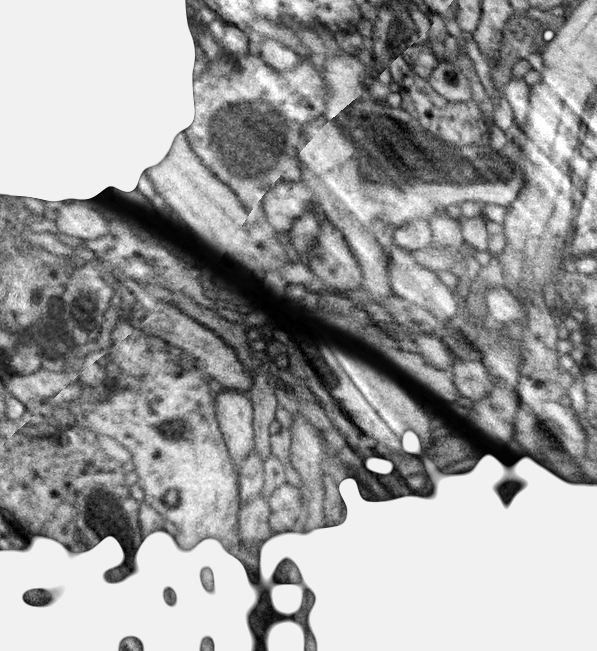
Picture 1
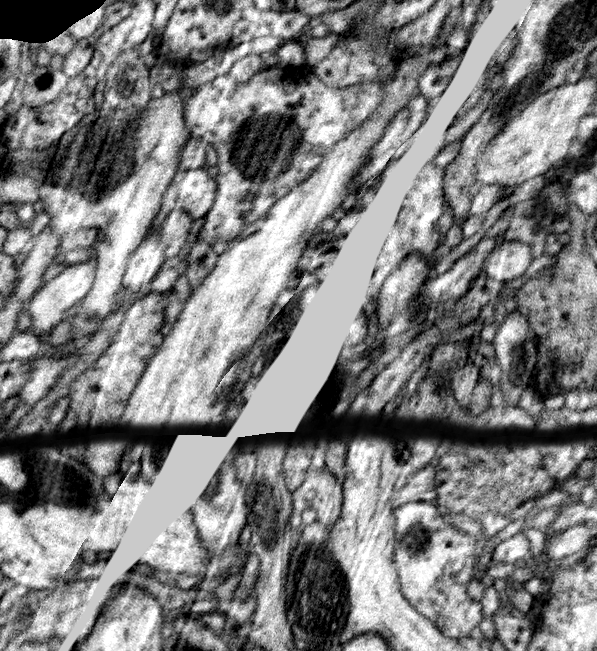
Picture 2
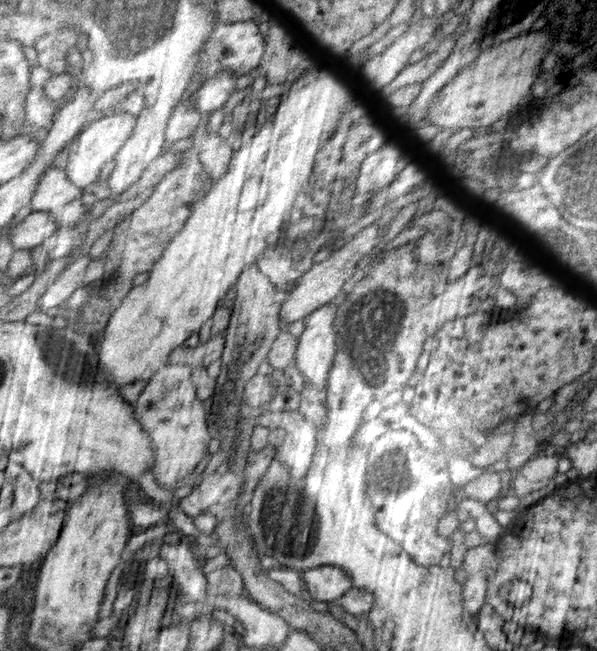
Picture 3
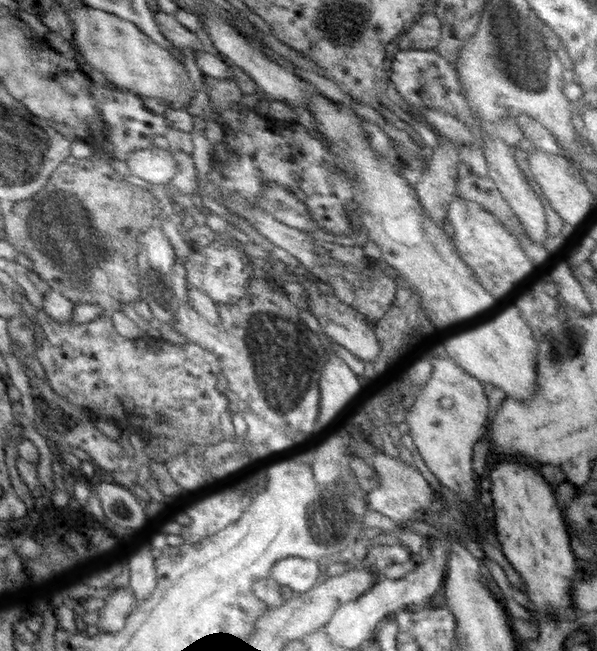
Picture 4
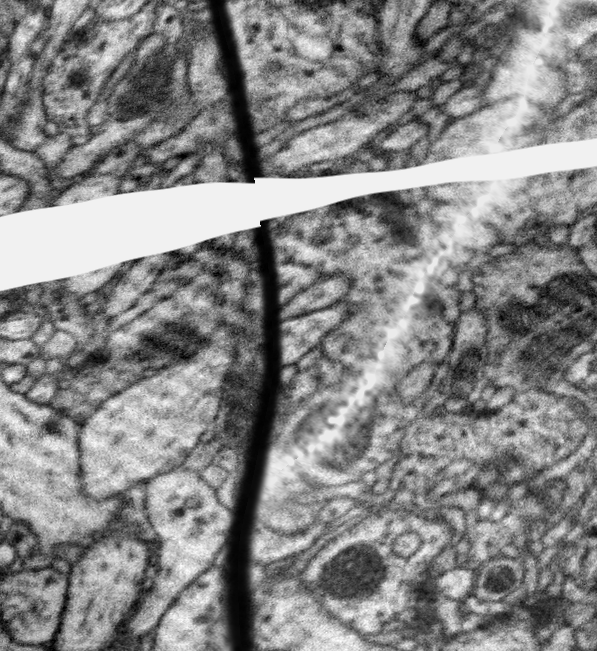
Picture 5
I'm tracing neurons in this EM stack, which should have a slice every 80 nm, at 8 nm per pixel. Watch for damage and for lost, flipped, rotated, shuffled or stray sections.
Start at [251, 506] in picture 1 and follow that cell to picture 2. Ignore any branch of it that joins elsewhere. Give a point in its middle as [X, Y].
[322, 490]

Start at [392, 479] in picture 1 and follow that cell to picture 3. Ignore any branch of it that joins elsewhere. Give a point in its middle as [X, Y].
[176, 419]

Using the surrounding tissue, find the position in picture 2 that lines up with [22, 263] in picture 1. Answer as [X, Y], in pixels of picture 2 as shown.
[573, 295]

